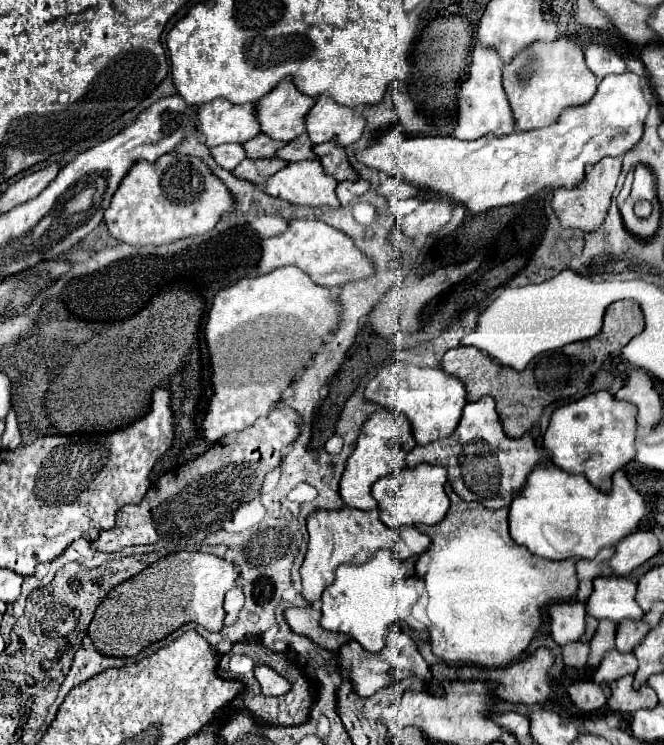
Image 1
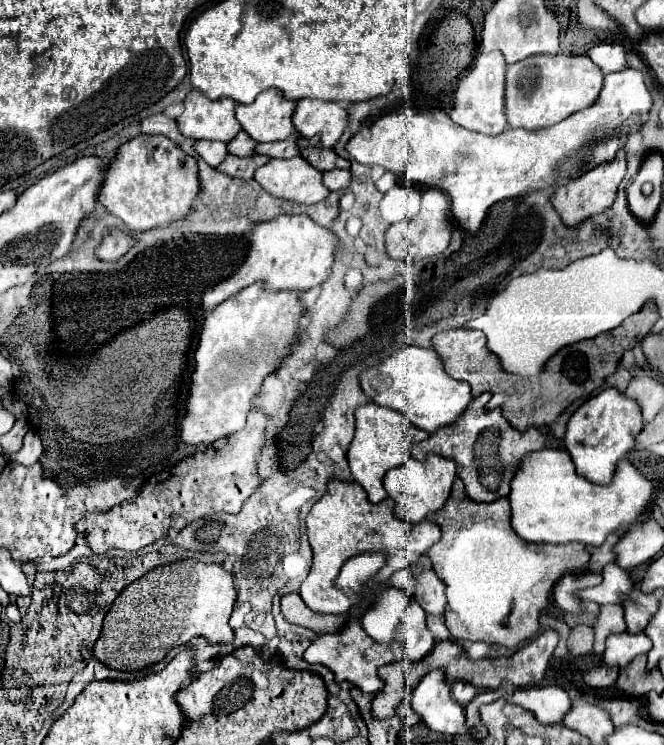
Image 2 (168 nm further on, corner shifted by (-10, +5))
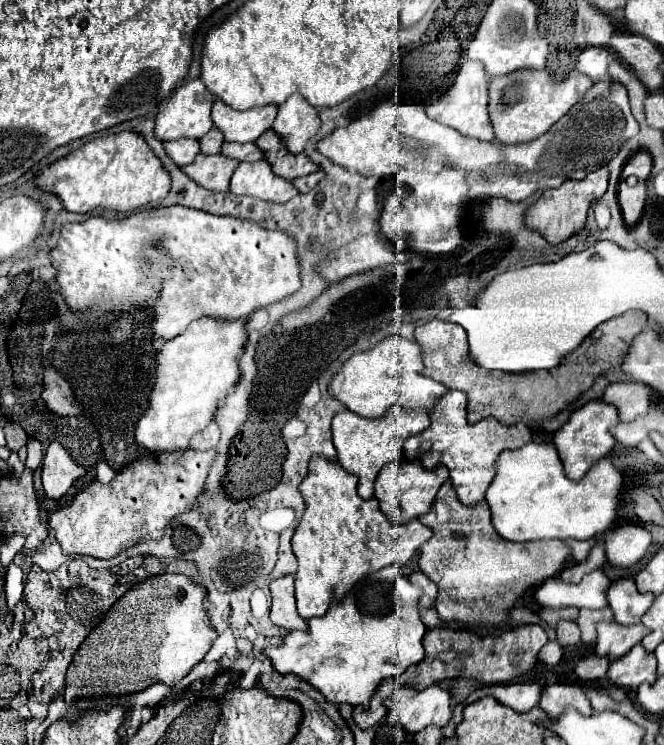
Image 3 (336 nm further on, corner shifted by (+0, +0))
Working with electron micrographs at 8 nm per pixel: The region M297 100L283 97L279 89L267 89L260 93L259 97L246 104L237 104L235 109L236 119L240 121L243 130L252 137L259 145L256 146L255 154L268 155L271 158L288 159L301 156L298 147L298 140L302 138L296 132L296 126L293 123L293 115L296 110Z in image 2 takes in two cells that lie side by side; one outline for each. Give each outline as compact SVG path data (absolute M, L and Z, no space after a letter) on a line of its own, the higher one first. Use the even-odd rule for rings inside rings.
M267 89L259 97L246 104L237 104L236 119L243 130L259 143L288 139L296 132L293 115L297 100L283 97L279 89Z
M294 132L291 137L283 141L259 143L256 146L255 154L268 155L271 158L281 159L301 156L298 147L298 140L300 138L302 138L302 135Z

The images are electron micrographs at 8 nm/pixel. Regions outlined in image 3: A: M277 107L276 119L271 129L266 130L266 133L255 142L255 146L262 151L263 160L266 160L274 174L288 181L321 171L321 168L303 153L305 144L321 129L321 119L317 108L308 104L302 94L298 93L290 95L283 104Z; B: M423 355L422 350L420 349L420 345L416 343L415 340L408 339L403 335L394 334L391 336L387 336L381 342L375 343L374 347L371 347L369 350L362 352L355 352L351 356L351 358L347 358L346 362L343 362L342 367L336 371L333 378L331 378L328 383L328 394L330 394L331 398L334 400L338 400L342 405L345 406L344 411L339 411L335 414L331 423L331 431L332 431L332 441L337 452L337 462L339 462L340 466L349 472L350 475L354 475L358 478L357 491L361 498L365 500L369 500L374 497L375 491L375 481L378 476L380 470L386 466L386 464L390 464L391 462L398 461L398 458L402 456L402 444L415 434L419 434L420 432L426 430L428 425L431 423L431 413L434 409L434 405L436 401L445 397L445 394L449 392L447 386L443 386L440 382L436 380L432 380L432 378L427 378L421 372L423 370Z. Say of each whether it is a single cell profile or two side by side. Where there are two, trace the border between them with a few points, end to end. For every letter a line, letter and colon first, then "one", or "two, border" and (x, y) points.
A: two, border (271, 128), (289, 151), (302, 153)
B: two, border (345, 409), (369, 418), (377, 418), (393, 406), (424, 408), (429, 412)

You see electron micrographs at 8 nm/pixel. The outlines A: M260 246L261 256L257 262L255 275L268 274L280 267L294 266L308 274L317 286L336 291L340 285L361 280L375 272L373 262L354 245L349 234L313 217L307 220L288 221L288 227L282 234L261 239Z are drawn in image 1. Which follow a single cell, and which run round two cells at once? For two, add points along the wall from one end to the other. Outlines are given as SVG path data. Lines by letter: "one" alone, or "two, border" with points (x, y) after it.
A: one

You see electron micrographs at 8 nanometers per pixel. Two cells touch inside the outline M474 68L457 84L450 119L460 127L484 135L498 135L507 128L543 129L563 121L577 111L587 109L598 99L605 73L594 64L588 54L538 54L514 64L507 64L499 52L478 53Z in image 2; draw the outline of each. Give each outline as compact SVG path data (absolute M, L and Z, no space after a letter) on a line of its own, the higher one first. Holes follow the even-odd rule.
M499 52L478 53L474 68L457 84L454 106L448 112L450 119L460 127L484 135L498 135L509 128L506 116L507 63Z
M538 54L514 64L507 64L506 71L506 116L509 128L543 129L563 121L577 111L587 109L598 99L605 73L594 64L588 54Z

